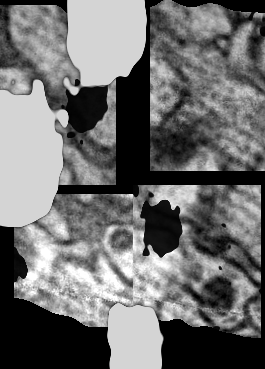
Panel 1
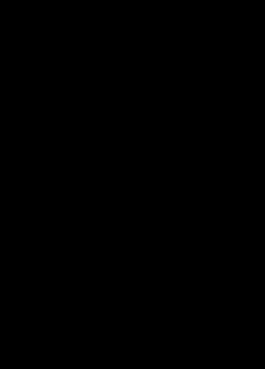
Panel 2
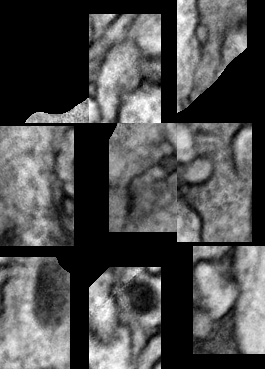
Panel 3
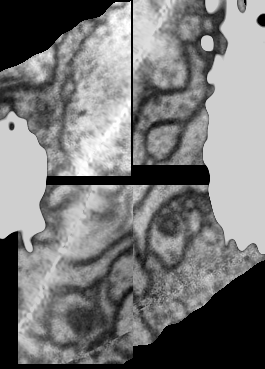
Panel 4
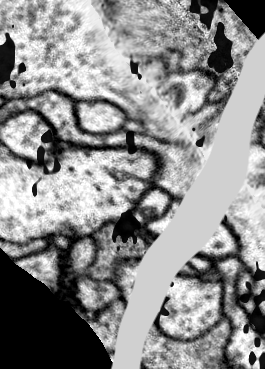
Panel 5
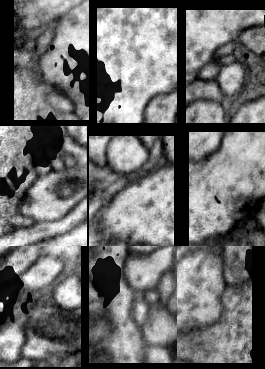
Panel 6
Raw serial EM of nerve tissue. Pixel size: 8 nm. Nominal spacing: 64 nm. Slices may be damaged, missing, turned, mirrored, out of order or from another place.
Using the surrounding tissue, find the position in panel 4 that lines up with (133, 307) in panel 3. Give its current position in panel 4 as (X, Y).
(101, 320)

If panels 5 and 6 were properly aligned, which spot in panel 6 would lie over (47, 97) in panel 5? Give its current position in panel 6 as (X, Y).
(160, 100)

